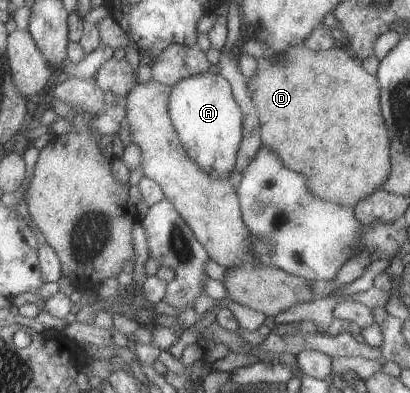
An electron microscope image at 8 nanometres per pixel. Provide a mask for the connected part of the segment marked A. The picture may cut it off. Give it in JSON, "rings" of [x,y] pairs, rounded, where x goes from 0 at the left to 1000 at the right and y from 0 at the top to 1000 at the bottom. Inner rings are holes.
{"rings":[[[507,183],[444,201],[420,224],[417,257],[412,260],[417,298],[456,389],[478,410],[478,417],[488,420],[488,427],[512,440],[517,450],[559,455],[566,448],[566,433],[578,433],[578,402],[593,364],[595,336],[593,275],[576,254],[566,211],[541,188],[527,191]]]}

